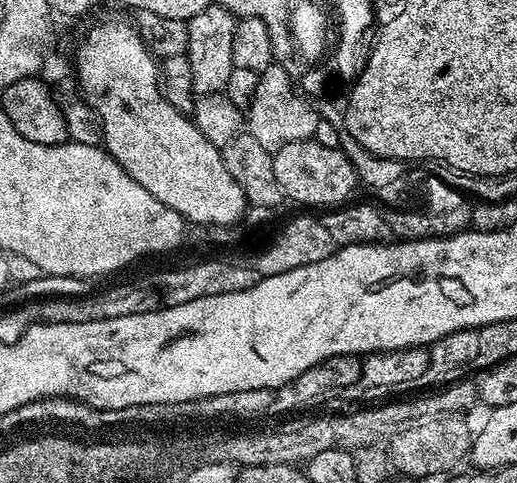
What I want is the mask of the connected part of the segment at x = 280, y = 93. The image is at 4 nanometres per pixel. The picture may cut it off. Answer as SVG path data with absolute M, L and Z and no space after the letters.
M275 64L258 75L256 96L252 96L244 114L245 129L260 144L260 148L271 152L284 148L284 144L296 144L313 139L316 124L320 120L315 107L310 102L305 102L307 99L296 89L295 79L294 82L290 79L286 69L285 65Z

